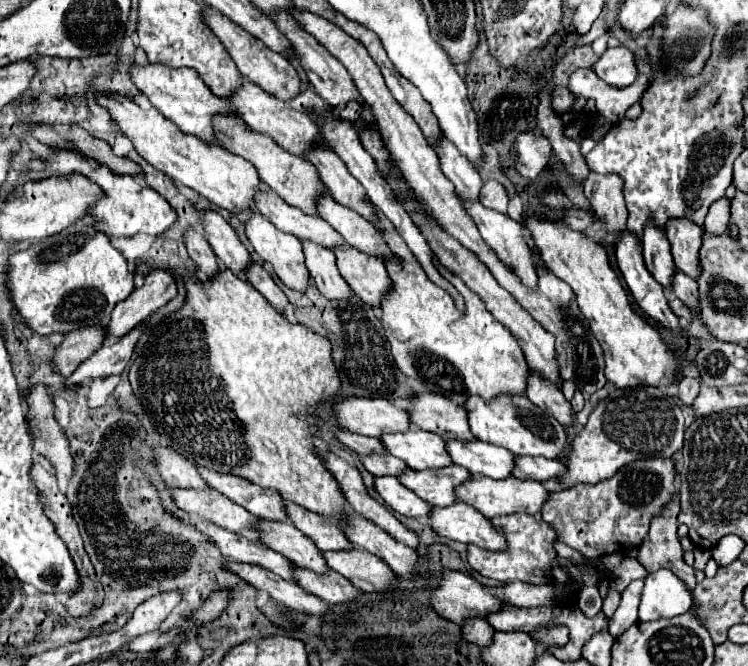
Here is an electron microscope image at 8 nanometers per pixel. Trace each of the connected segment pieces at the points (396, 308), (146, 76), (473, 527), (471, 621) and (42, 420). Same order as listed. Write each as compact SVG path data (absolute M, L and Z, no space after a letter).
M371 204L371 208L377 216L375 228L391 252L391 258L383 258L393 288L381 298L381 324L397 368L409 380L419 380L425 390L443 394L455 404L463 404L469 396L491 400L497 394L525 394L529 366L511 332L493 318L483 300L473 294L461 278L435 260L439 274L447 278L465 300L465 310L457 310L451 294L427 278L397 228L377 206Z
M133 64L129 68L131 82L137 86L137 90L173 124L177 124L179 130L187 134L197 134L201 140L207 140L215 144L215 136L211 134L211 116L221 110L231 110L229 102L225 98L215 98L207 86L203 86L203 80L195 70L187 68L169 68L165 64Z
M455 502L439 508L431 506L429 526L443 538L463 544L477 544L487 550L503 550L503 534L491 526L491 522L479 514L473 506Z
M467 618L461 624L461 634L465 642L473 642L477 646L487 646L487 642L491 642L491 634L495 630L489 626L489 622L485 618Z
M43 384L35 386L29 396L29 414L33 416L33 422L29 424L35 428L33 432L33 448L37 454L45 456L53 468L55 474L65 474L65 480L73 472L73 458L69 452L69 442L63 436L61 426L53 418L53 400Z

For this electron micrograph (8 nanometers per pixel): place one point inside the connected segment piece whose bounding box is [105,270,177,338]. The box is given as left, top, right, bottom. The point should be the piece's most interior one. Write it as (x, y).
(159, 287)

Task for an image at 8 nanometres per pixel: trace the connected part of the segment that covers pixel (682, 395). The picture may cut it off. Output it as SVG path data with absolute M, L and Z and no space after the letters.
M687 376L679 382L679 400L685 406L691 406L697 394L699 394L699 378L689 378Z

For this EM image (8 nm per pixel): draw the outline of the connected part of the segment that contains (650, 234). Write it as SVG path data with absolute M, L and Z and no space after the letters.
M647 230L647 234L643 234L643 260L651 276L663 288L671 288L675 262L673 262L669 240L665 234L659 234L659 230Z

